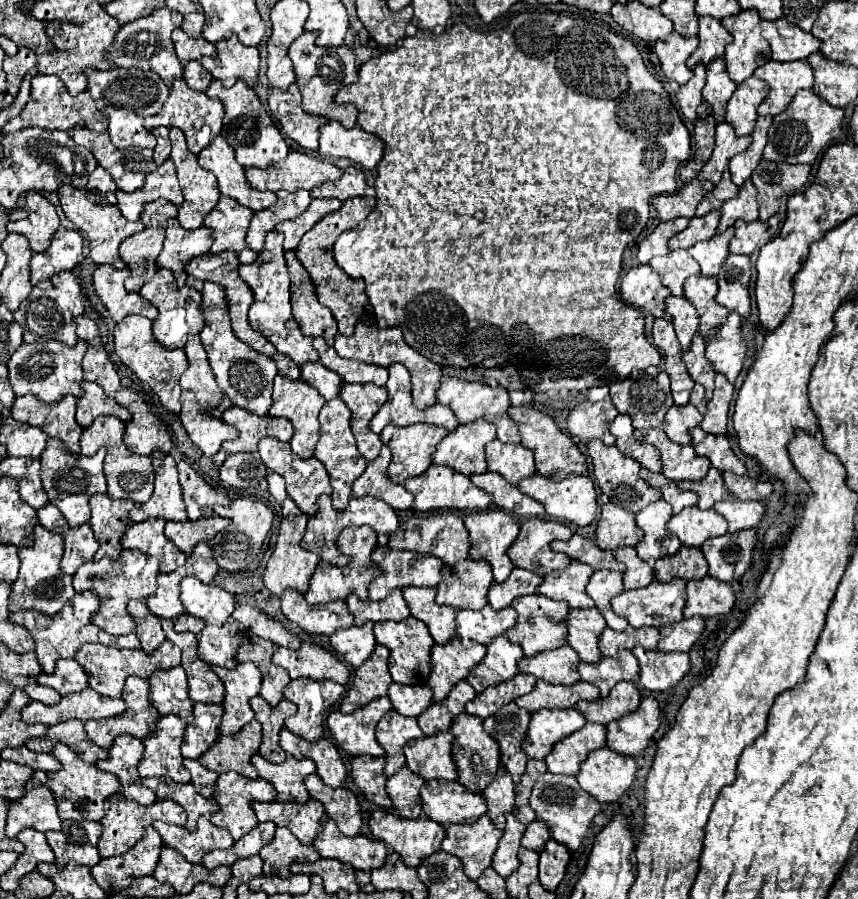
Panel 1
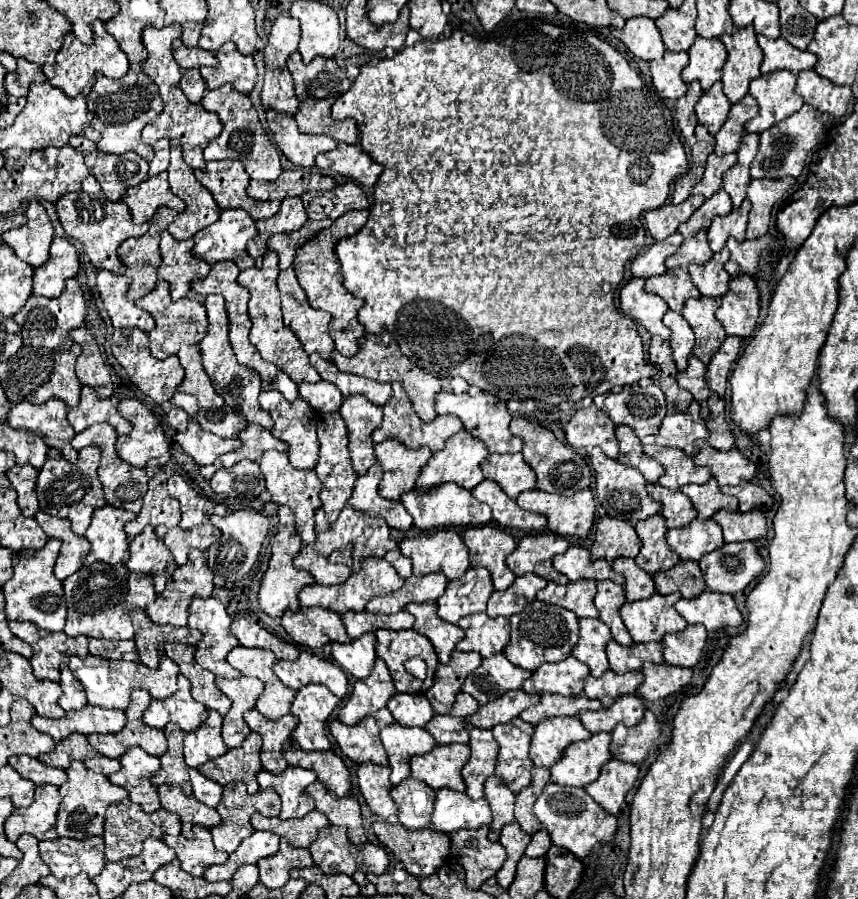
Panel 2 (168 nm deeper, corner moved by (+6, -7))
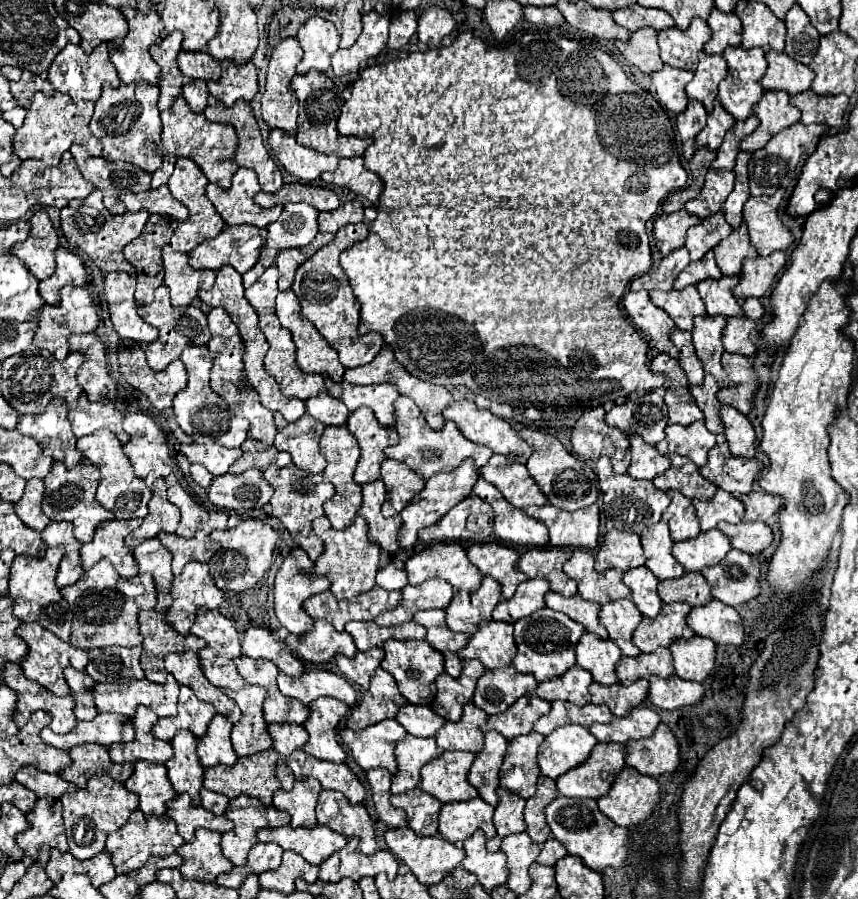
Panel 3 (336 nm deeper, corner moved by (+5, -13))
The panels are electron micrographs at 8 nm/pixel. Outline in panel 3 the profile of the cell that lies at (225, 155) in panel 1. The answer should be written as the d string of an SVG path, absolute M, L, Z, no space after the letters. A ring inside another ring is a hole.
M237 169L233 175L233 183L229 189L221 189L213 183L207 185L207 199L215 205L217 213L227 225L255 225L267 227L277 221L281 215L281 205L263 209L255 205L253 197L259 193L257 175L253 169Z

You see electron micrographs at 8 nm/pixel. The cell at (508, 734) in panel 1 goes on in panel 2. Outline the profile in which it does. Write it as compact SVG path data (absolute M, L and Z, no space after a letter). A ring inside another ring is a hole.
M516 717L510 723L496 725L492 733L494 739L500 743L496 775L500 775L514 793L520 793L532 781L530 771L534 763L528 755L528 747L534 727Z

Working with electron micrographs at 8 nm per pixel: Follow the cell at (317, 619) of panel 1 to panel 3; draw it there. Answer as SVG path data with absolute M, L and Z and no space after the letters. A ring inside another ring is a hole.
M317 619L313 629L303 635L287 635L287 647L305 661L325 663L331 661L337 653L353 657L357 647L353 637L347 631L337 631L329 621Z

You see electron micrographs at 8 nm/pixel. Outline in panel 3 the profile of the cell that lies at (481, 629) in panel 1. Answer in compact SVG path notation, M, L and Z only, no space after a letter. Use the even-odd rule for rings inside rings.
M487 621L477 627L469 637L465 649L461 649L461 659L479 659L485 669L499 669L511 663L517 647L513 641L513 625L505 621Z

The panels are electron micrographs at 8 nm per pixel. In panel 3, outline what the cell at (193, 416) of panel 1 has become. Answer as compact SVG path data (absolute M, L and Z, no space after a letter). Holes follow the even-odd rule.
M217 443L181 445L181 453L191 461L203 465L211 475L223 475L243 455L241 449L227 449Z

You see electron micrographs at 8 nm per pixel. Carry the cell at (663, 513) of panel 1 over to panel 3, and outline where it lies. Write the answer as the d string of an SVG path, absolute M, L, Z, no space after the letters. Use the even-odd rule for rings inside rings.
M659 521L657 525L649 525L641 533L641 545L645 549L645 567L659 579L673 579L681 577L685 569L675 561L671 555L673 539L669 535L669 525L665 521Z

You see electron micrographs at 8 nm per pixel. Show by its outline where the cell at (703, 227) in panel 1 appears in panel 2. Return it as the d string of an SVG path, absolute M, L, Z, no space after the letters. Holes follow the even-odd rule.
M700 231L696 237L686 239L682 243L682 247L666 259L666 267L674 269L674 267L688 267L692 263L696 265L704 265L712 259L712 249L708 247L708 239L706 239L706 231Z

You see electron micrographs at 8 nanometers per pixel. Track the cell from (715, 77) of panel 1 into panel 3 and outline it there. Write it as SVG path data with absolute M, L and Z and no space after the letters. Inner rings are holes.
M717 99L713 113L709 113L709 117L707 117L707 125L697 135L697 143L699 145L707 145L709 149L719 149L725 133L733 125L735 125L735 119L725 111L721 101Z

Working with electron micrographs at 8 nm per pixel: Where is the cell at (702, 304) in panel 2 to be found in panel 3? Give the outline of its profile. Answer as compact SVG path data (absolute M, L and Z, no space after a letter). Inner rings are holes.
M701 315L693 319L693 343L697 357L703 363L703 369L711 373L713 377L723 377L721 369L721 355L723 355L723 343L721 343L721 331L725 327L725 317L721 315Z

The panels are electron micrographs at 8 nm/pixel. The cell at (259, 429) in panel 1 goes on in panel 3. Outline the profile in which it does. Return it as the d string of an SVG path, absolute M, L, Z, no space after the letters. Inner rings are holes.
M247 439L245 445L241 447L241 451L243 451L243 455L233 463L233 467L229 467L229 473L241 473L241 471L251 469L251 467L265 471L269 465L285 467L291 463L289 453L281 453L275 447L267 447L255 439Z

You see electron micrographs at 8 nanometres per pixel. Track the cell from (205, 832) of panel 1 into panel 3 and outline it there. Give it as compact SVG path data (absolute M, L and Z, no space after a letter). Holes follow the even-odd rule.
M197 829L195 839L191 843L185 843L177 849L177 855L183 857L183 865L179 867L181 875L185 879L197 879L197 881L205 881L211 883L215 881L215 877L219 873L227 873L229 869L233 869L233 863L229 863L229 859L221 853L221 835L217 831L209 831L209 829Z

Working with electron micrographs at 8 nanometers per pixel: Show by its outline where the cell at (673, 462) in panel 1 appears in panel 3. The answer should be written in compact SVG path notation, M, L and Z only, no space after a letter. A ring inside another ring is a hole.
M671 455L671 467L653 479L653 485L661 491L679 491L685 497L709 499L717 491L713 481L701 477L697 465L689 457Z

